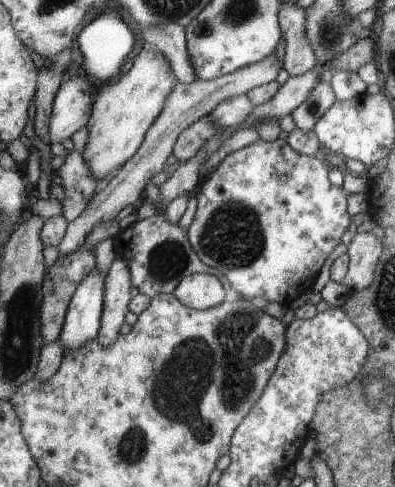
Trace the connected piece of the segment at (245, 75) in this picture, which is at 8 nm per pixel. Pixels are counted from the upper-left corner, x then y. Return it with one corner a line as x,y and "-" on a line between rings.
274,51
269,56
265,54
265,58
255,62
255,64
247,64
243,68
237,68
233,72
214,79
206,81
193,80
193,82
187,84
176,82
167,98
165,98
165,104
163,104
161,112
153,120
153,124
149,126
147,132
145,132
143,142
141,142
135,154
122,164
121,170
105,184
105,188
101,192
92,194
93,198
89,200
89,204
83,206
81,214
75,216
71,222
67,222
65,236
61,238
61,242
56,246
58,256
71,254
73,250
77,250
77,246
81,246
83,240
85,240
85,234
97,222
113,219
127,204
131,204
136,200
139,194
141,194
143,186
148,183
148,179
165,169
164,163
171,155
175,139
184,128
187,128
189,124
193,124
195,120
199,120
201,116
209,114
225,98
246,94
252,88
275,80
275,76
277,76
280,68
281,66

